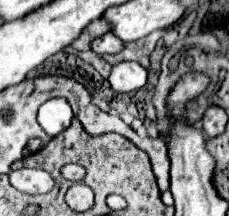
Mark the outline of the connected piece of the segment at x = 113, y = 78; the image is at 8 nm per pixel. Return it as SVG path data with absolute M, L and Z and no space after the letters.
M126 60L112 66L108 82L116 92L134 92L146 84L146 70L138 62Z

